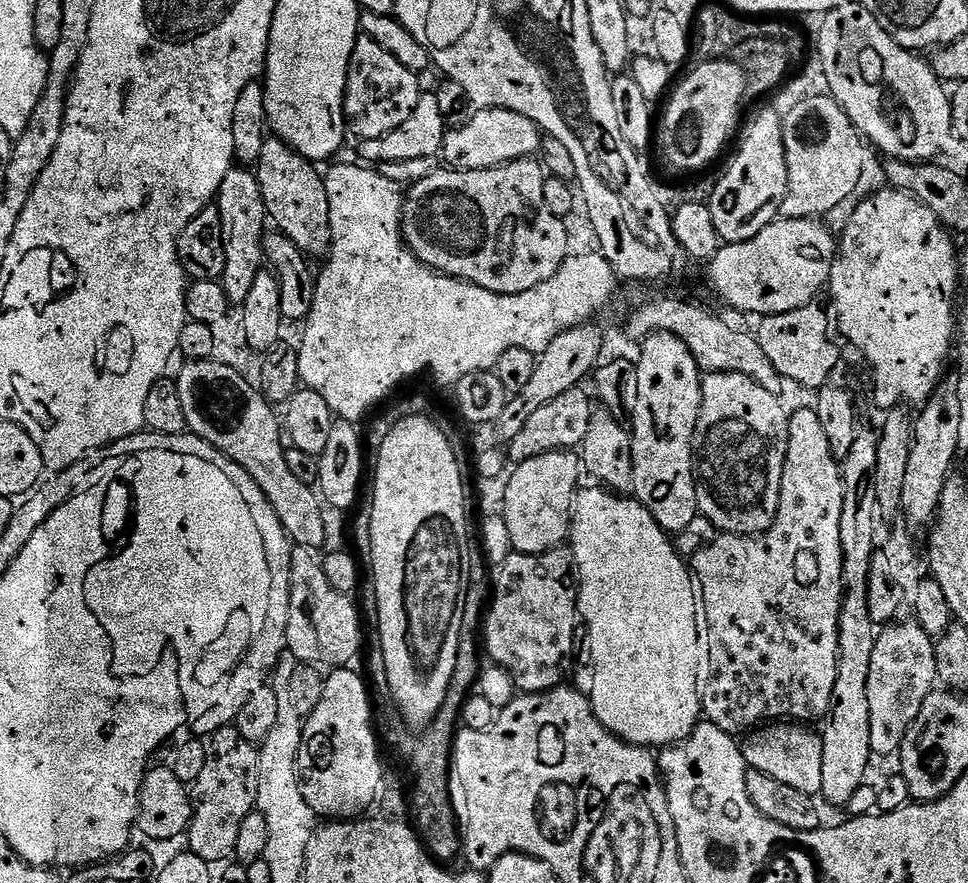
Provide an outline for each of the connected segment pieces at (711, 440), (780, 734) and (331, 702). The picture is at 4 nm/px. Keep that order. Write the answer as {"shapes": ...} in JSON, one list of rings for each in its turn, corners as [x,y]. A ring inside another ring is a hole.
{"shapes":[[[[710,372],[700,381],[700,417],[696,420],[696,439],[694,441],[694,468],[702,481],[696,486],[696,506],[699,515],[705,516],[721,533],[729,536],[762,536],[770,530],[770,526],[775,522],[780,505],[780,483],[782,482],[782,470],[786,462],[788,453],[788,418],[789,413],[784,412],[780,405],[780,396],[770,394],[758,382],[754,382],[746,374],[737,372]]],[[[772,722],[747,733],[742,740],[742,751],[749,769],[815,797],[822,790],[822,742],[808,728],[811,727],[796,722]]],[[[345,666],[329,671],[324,681],[324,689],[322,690],[322,702],[318,702],[318,706],[314,710],[312,716],[307,717],[304,725],[304,741],[300,747],[300,753],[296,759],[296,774],[300,778],[300,789],[302,790],[302,798],[306,798],[306,806],[310,806],[313,817],[327,818],[332,822],[347,822],[353,818],[360,818],[365,815],[364,812],[368,807],[377,803],[378,797],[381,795],[384,780],[384,764],[380,761],[380,756],[376,753],[376,744],[378,745],[378,736],[374,731],[374,709],[370,699],[370,693],[365,680],[359,671],[351,672],[351,667]]]]}

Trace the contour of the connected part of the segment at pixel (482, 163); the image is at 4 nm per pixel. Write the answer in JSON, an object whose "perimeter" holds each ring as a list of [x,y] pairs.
{"perimeter":[[[482,108],[476,110],[470,122],[461,128],[449,127],[444,133],[444,141],[440,147],[440,156],[443,163],[449,169],[462,172],[473,172],[474,170],[486,170],[497,168],[503,164],[509,164],[515,160],[527,160],[535,157],[542,148],[542,133],[533,120],[518,114],[509,108]]]}

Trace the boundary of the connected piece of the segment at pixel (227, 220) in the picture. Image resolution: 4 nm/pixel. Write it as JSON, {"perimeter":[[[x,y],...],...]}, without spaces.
{"perimeter":[[[233,166],[222,178],[222,186],[214,201],[220,210],[222,220],[222,242],[224,243],[224,274],[222,283],[229,305],[243,305],[254,278],[265,267],[264,233],[266,231],[266,213],[262,190],[256,181],[255,171],[244,166]]]}

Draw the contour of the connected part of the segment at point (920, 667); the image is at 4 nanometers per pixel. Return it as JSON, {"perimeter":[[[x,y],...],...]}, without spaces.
{"perimeter":[[[893,623],[885,627],[876,637],[874,654],[870,658],[870,674],[868,675],[868,701],[870,702],[870,746],[877,757],[895,757],[904,745],[910,726],[918,718],[924,700],[932,695],[937,687],[936,678],[936,646],[933,638],[918,623]]]}

